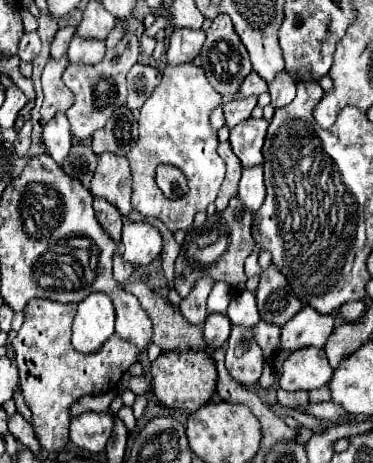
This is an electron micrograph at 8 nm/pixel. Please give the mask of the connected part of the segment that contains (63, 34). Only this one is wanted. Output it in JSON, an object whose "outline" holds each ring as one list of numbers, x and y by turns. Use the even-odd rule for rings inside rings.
{"outline":[[70,25,58,29,54,35,54,41,52,41,52,47,50,47,50,55,56,55,56,59,60,59,60,55,64,55,68,51,68,43,70,43,72,35,74,35,74,27,70,27]]}

